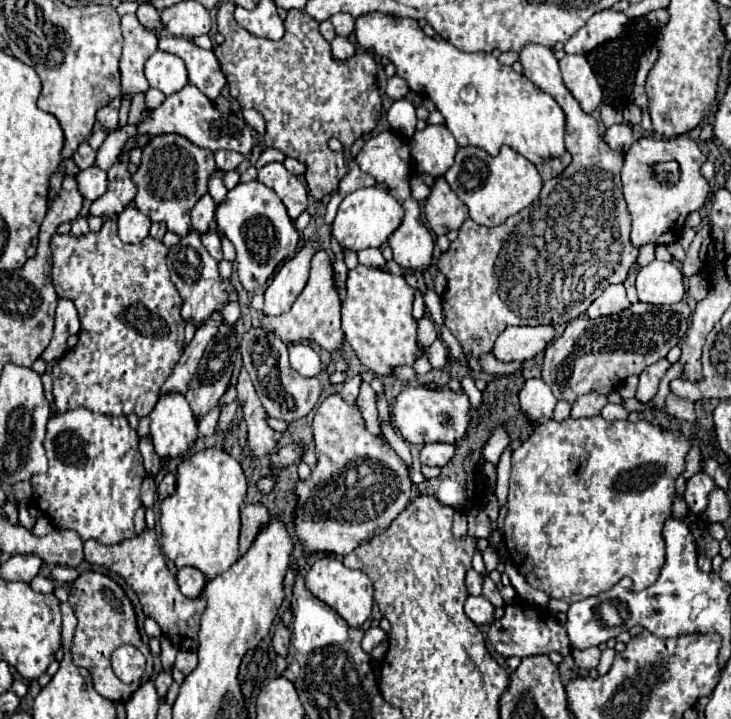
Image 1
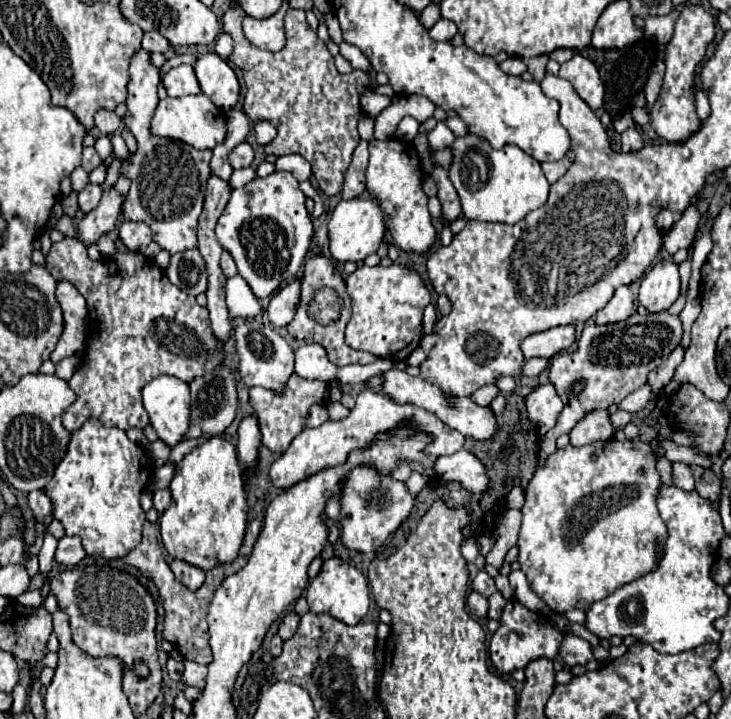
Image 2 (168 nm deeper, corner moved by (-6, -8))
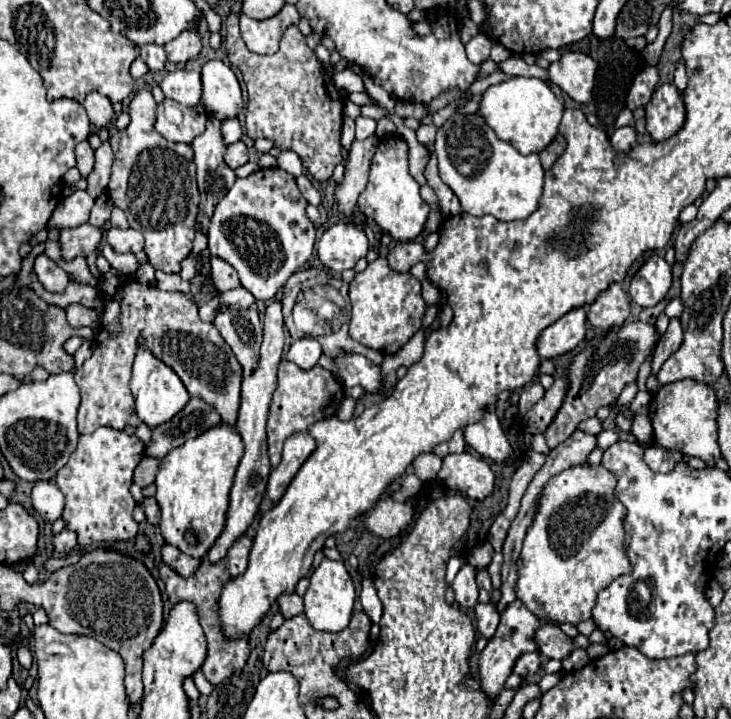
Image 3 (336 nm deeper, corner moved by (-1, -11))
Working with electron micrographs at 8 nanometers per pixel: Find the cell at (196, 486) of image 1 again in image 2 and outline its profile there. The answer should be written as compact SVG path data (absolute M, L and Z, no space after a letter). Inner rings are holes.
M213 436L193 448L177 464L169 492L171 504L159 518L167 552L201 570L235 560L247 528L247 494L235 446L227 438Z

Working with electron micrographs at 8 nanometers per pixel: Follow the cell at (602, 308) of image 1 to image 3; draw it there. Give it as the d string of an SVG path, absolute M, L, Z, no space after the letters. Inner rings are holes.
M612 283L608 291L604 291L588 307L588 321L600 331L620 327L628 315L630 315L630 297L620 283Z

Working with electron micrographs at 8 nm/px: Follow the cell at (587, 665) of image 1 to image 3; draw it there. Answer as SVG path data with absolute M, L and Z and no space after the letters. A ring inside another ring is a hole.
M542 625L536 631L536 643L540 647L540 653L550 659L564 661L574 651L574 641L566 637L558 625Z

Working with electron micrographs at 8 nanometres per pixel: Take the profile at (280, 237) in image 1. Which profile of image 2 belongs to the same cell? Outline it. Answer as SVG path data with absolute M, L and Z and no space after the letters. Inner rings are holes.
M275 170L265 178L247 182L243 188L235 188L217 222L219 244L233 256L239 274L259 300L271 296L283 282L293 278L305 262L313 238L313 222L311 216L307 218L305 198L291 172Z

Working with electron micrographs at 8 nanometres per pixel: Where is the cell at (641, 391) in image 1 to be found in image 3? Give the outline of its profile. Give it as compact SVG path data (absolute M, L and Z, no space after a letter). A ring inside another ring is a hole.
M670 319L670 325L668 325L668 331L660 337L660 343L654 351L654 359L652 359L652 375L656 375L662 367L662 363L682 345L682 327L680 327L680 321L678 319Z

